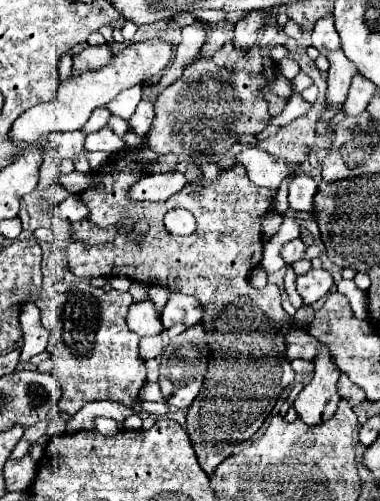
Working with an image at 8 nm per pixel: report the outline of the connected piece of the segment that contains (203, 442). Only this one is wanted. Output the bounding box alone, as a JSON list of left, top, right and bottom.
[66,148,296,476]

